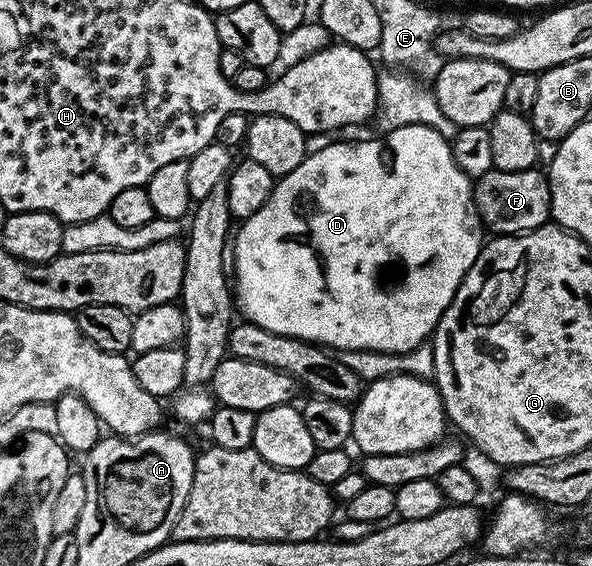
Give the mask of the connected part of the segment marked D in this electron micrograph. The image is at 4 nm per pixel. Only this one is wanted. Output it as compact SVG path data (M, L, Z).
M406 125L392 131L385 131L381 136L381 140L360 140L357 144L336 144L336 142L329 142L324 149L318 150L317 152L309 152L306 159L302 162L302 166L297 166L296 169L290 170L290 174L286 174L277 179L274 190L266 202L266 206L262 206L262 210L258 210L258 214L254 214L249 220L243 221L243 223L239 225L238 231L234 236L234 248L236 244L234 304L238 309L239 315L241 312L241 314L244 315L241 317L243 317L247 323L262 326L262 330L270 330L274 334L282 334L283 336L293 336L299 340L307 340L309 344L323 346L325 349L335 350L337 353L353 352L354 350L405 352L406 350L414 350L414 346L425 343L425 341L435 333L438 322L442 318L442 314L450 306L450 302L454 298L458 286L466 278L470 266L474 266L474 262L478 258L478 254L482 247L482 239L480 240L482 225L480 223L480 216L476 213L474 184L470 177L458 166L458 162L454 162L454 154L452 153L450 140L443 137L439 130L431 128L428 125Z

